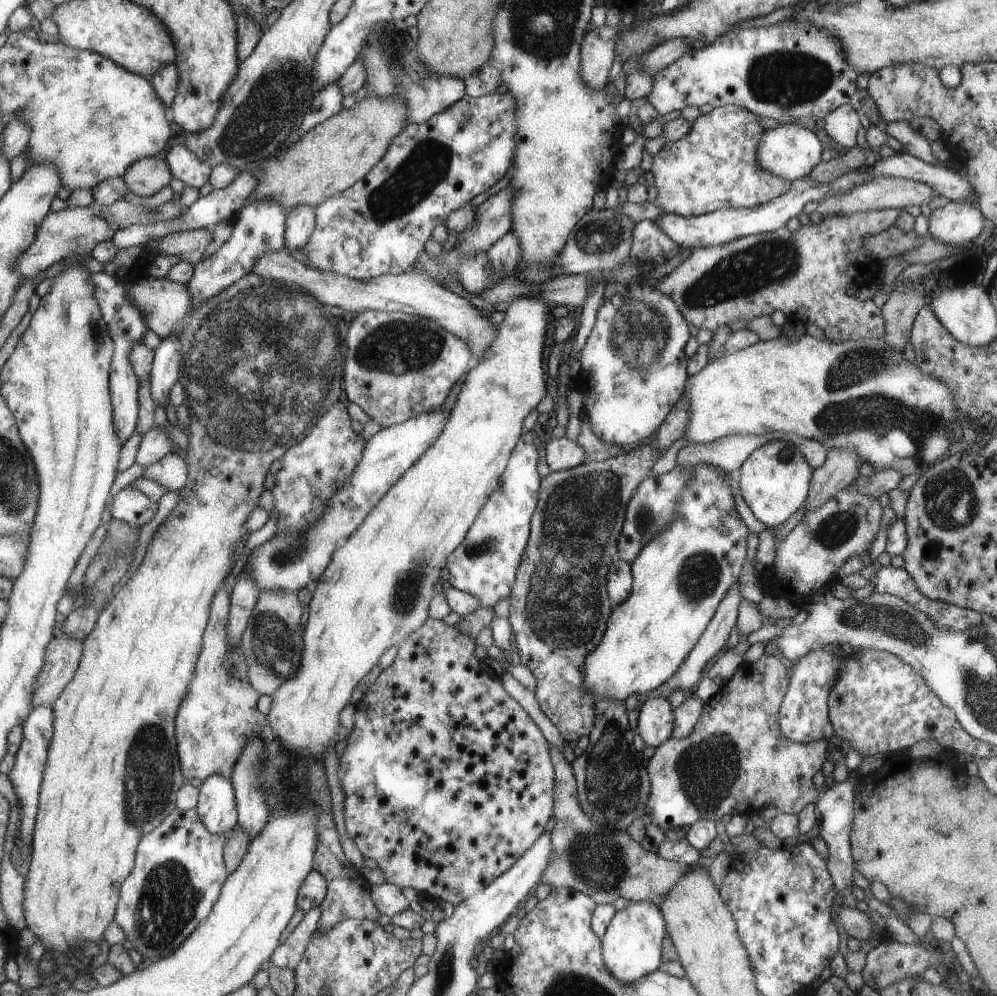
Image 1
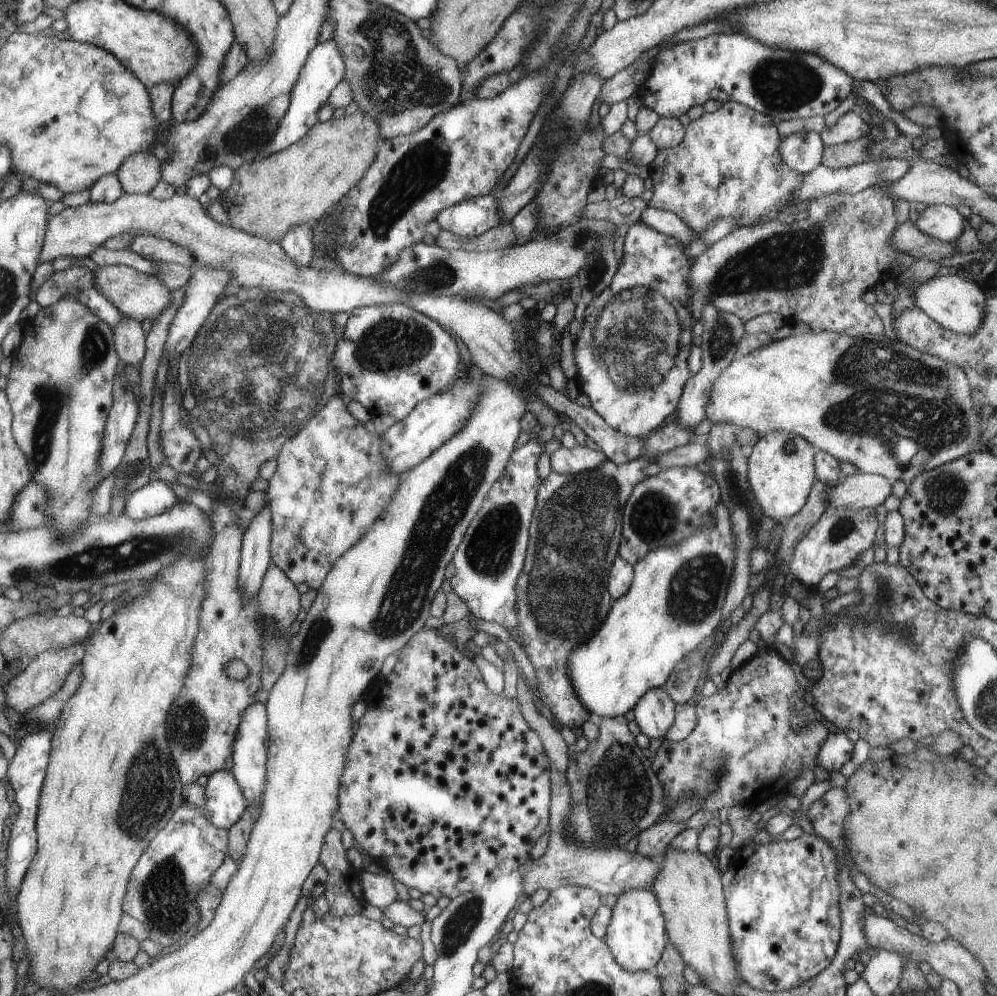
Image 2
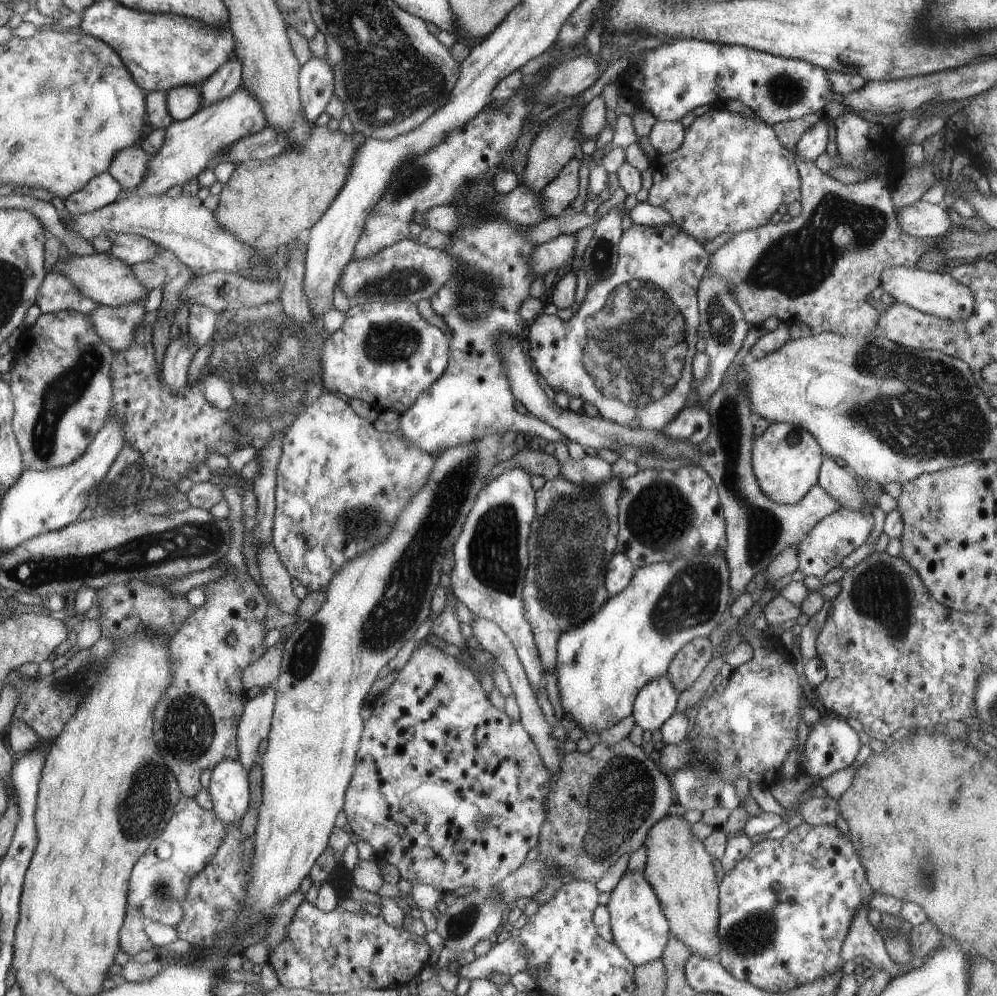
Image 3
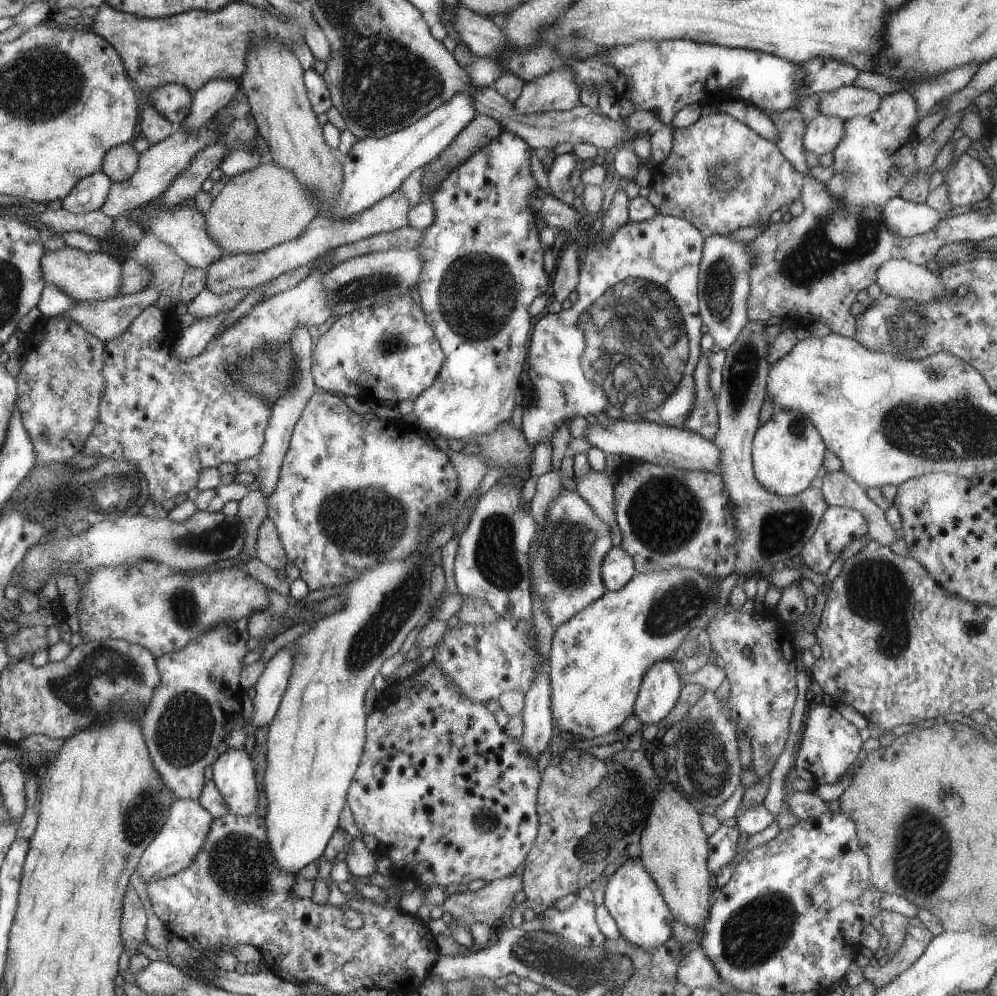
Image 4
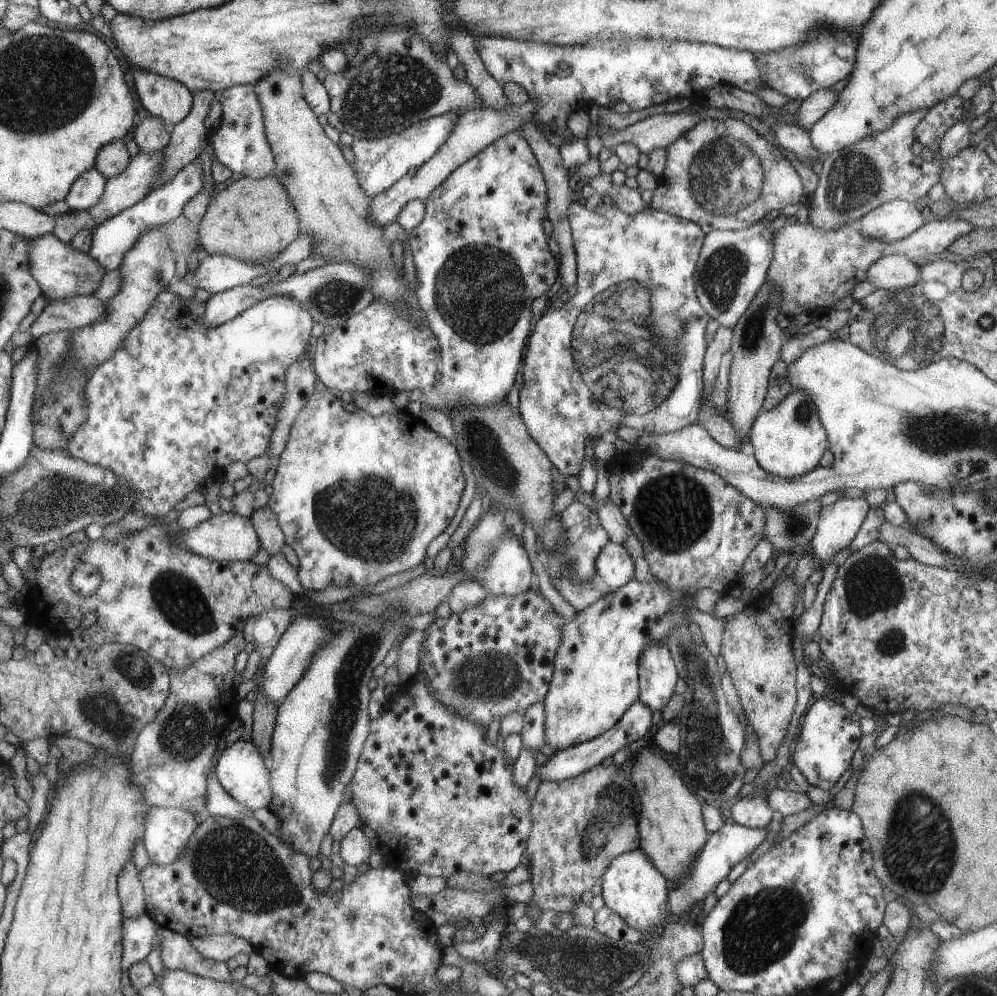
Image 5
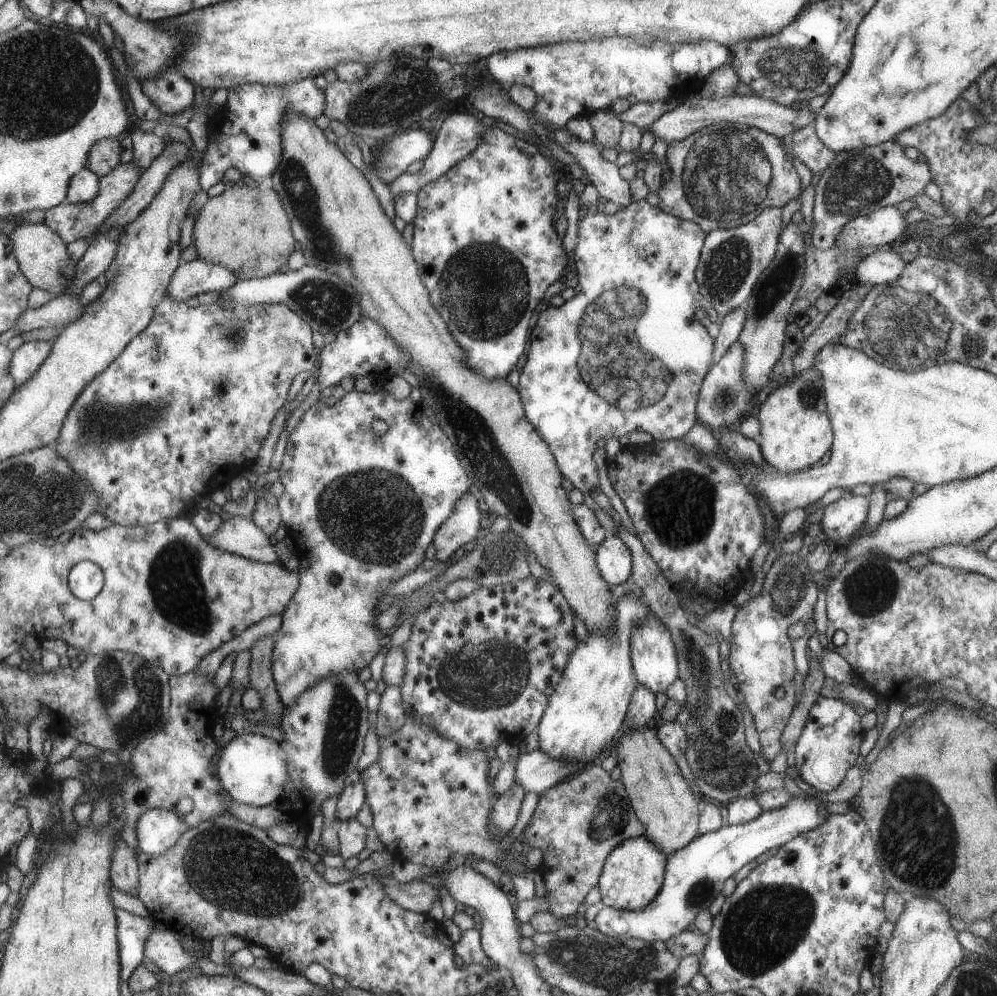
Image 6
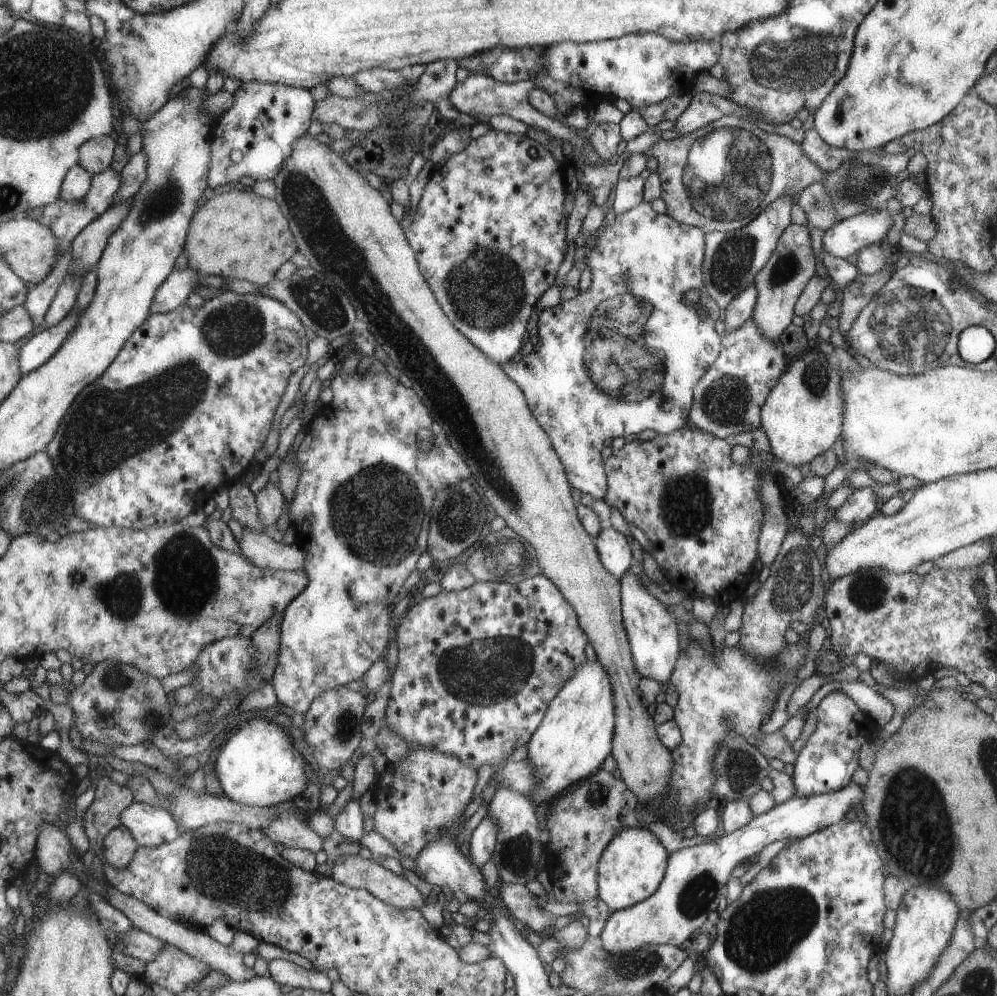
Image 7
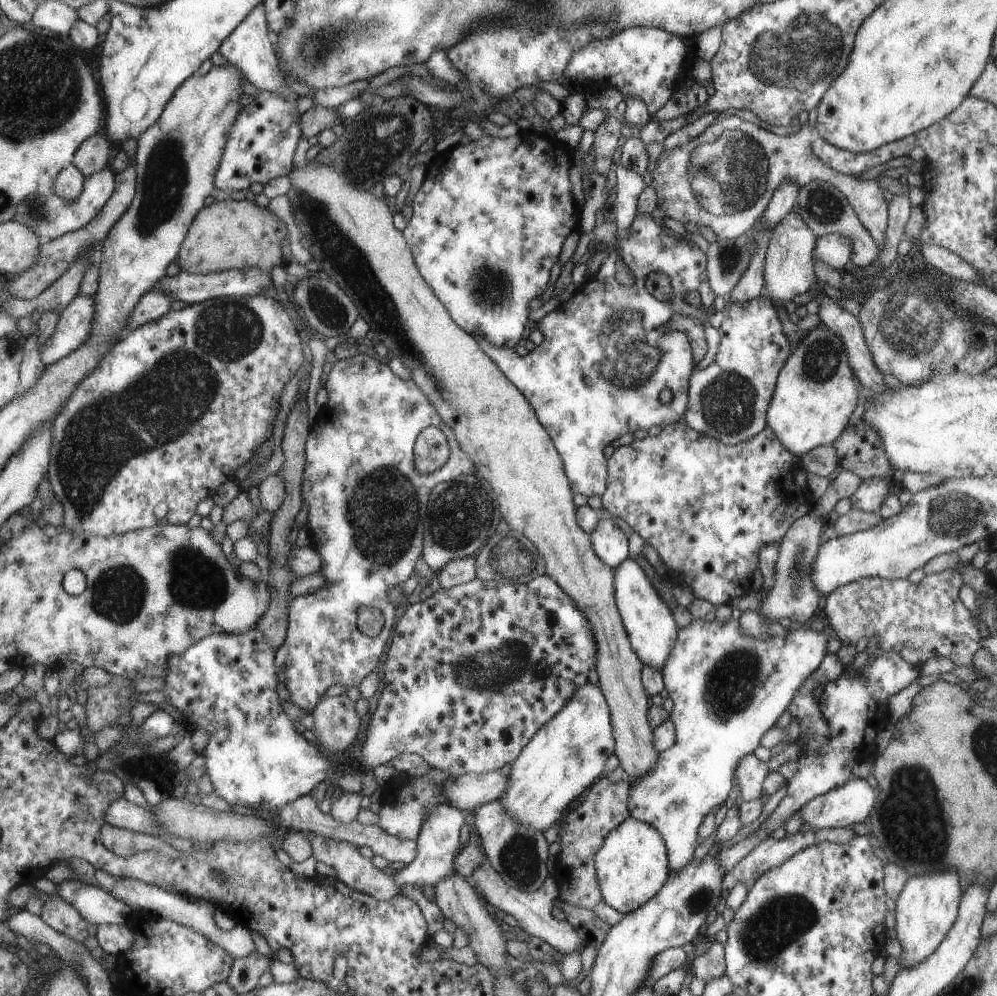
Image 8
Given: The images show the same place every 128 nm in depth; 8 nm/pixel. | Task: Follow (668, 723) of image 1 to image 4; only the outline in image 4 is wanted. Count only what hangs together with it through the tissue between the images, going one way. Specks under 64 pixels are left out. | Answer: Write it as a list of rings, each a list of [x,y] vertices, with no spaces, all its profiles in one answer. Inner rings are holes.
[[[668,658],[655,661],[644,672],[633,713],[642,724],[657,724],[675,704],[681,685]]]

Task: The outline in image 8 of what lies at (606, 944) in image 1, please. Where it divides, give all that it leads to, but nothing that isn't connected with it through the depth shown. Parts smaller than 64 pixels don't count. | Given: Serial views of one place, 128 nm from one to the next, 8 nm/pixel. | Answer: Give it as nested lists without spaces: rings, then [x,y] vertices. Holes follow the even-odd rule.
[[[629,816],[617,825],[595,854],[596,877],[605,904],[625,914],[655,896],[670,874],[667,854],[664,837],[649,823]]]

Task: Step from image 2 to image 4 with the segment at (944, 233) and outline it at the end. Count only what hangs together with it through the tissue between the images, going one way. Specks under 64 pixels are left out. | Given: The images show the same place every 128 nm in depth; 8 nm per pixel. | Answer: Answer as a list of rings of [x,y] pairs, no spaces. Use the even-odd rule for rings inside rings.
[[[897,196],[882,206],[881,216],[890,232],[905,238],[931,230],[943,215],[925,202],[909,202]]]

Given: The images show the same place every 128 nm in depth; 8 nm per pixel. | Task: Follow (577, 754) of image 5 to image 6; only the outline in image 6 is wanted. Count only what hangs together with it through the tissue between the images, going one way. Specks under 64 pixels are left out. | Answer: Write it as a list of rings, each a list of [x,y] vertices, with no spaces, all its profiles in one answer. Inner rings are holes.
[[[637,683],[628,704],[624,722],[620,726],[618,738],[627,727],[640,727],[653,721],[654,694],[641,683]],[[539,749],[522,753],[516,758],[514,766],[514,782],[524,788],[524,792],[540,795],[550,786],[567,779],[577,772],[576,767],[552,759]]]

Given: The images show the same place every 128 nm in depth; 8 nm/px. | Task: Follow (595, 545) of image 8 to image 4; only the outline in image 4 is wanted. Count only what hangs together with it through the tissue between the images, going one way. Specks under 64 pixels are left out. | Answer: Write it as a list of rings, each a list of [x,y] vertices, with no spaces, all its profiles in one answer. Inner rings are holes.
[[[612,547],[601,561],[601,578],[607,591],[617,591],[636,573],[631,556],[621,547]]]

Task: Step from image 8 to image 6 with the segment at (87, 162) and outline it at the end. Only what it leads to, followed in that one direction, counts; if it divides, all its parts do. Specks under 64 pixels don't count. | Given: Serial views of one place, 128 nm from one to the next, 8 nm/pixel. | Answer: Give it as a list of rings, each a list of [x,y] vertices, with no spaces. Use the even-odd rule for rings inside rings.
[[[109,137],[92,146],[89,152],[88,166],[100,177],[112,172],[121,164],[121,140],[119,137]]]

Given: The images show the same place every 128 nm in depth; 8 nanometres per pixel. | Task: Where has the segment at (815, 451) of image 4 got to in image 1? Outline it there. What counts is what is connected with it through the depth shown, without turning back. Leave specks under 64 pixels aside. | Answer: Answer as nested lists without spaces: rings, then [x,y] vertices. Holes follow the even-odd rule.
[[[772,439],[755,448],[739,468],[739,493],[753,517],[765,527],[775,527],[803,505],[810,486],[810,464],[795,443]]]

